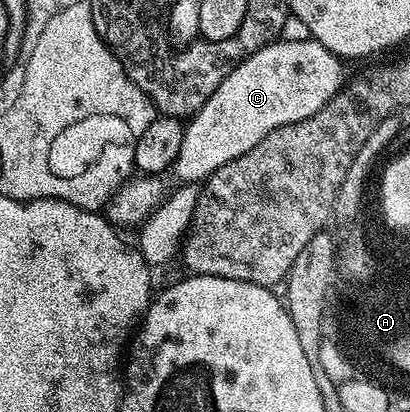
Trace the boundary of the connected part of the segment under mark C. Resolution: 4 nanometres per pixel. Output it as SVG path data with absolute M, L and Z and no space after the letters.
M310 37L306 40L275 40L269 42L264 48L255 50L248 54L246 59L237 66L228 76L225 86L218 90L214 98L208 100L200 112L185 123L184 140L180 140L180 152L176 156L172 167L182 184L198 184L210 177L216 168L244 156L251 148L256 148L268 132L280 128L284 124L292 124L320 112L328 100L338 95L344 83L347 81L348 73L344 67L343 59L329 51L324 44Z

